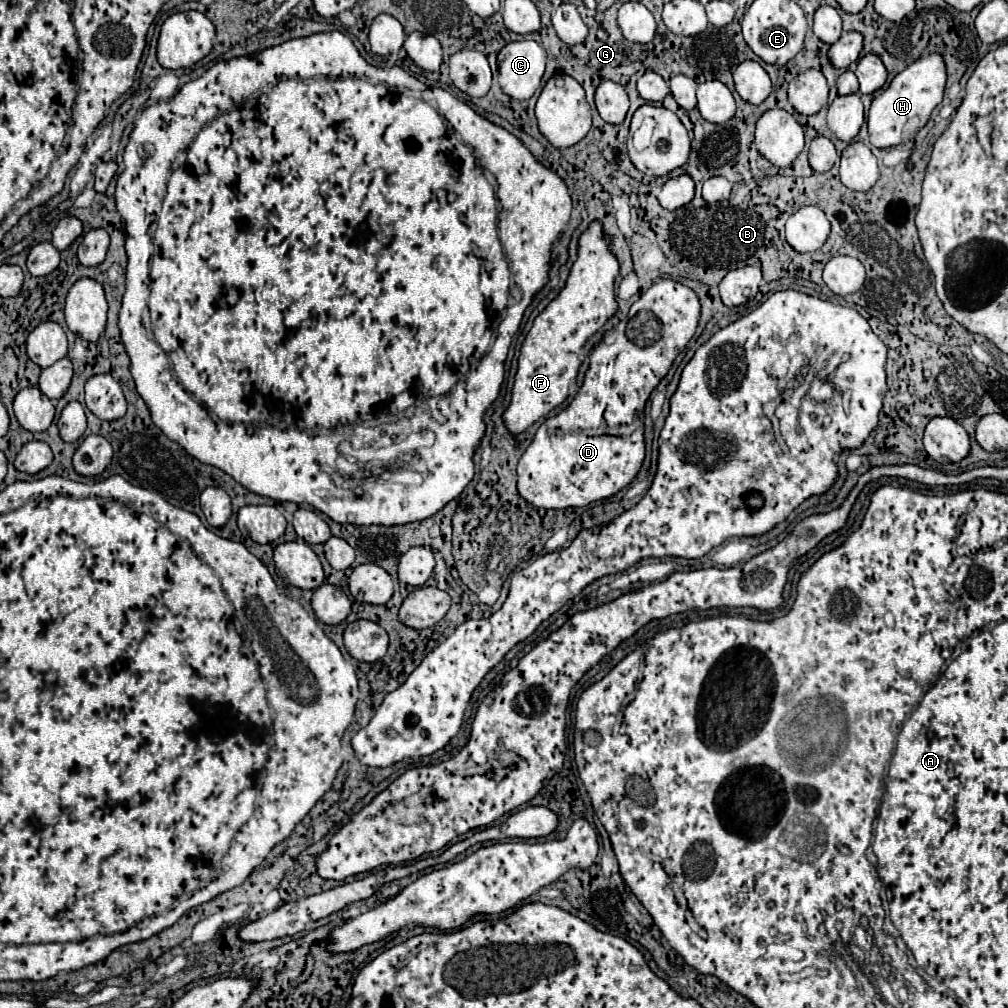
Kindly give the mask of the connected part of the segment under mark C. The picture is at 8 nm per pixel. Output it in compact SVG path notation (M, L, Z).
M533 40L509 42L499 52L497 82L503 92L517 100L527 100L541 86L545 72L545 52Z

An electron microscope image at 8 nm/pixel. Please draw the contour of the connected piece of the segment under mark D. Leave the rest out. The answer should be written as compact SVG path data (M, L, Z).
M659 280L647 292L643 292L641 298L631 306L629 316L625 320L625 328L623 330L615 328L615 342L611 346L599 342L591 350L589 356L591 362L581 390L563 412L547 418L539 426L533 442L519 460L517 490L531 506L555 510L587 506L591 502L617 494L637 476L645 458L645 442L643 442L645 402L651 390L669 372L677 354L687 346L691 336L695 334L699 310L701 310L699 298L691 288L675 280Z

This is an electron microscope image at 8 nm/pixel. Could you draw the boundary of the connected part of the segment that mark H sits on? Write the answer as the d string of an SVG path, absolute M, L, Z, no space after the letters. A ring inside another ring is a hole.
M931 54L927 58L919 58L903 72L899 72L891 84L879 92L869 108L867 126L869 126L869 140L877 148L891 148L903 142L909 142L929 120L933 108L943 100L945 90L945 62L939 54Z

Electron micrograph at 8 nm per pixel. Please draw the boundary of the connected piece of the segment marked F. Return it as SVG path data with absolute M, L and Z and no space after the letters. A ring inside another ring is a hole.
M593 220L579 236L577 260L571 266L565 286L559 290L557 298L551 300L547 308L535 318L529 334L523 340L511 390L511 402L503 412L503 424L513 436L525 432L531 424L565 402L569 386L577 380L577 372L581 366L579 354L585 342L597 330L601 330L605 322L617 312L617 274L619 260L611 252L611 246L603 232L603 224L599 220Z

